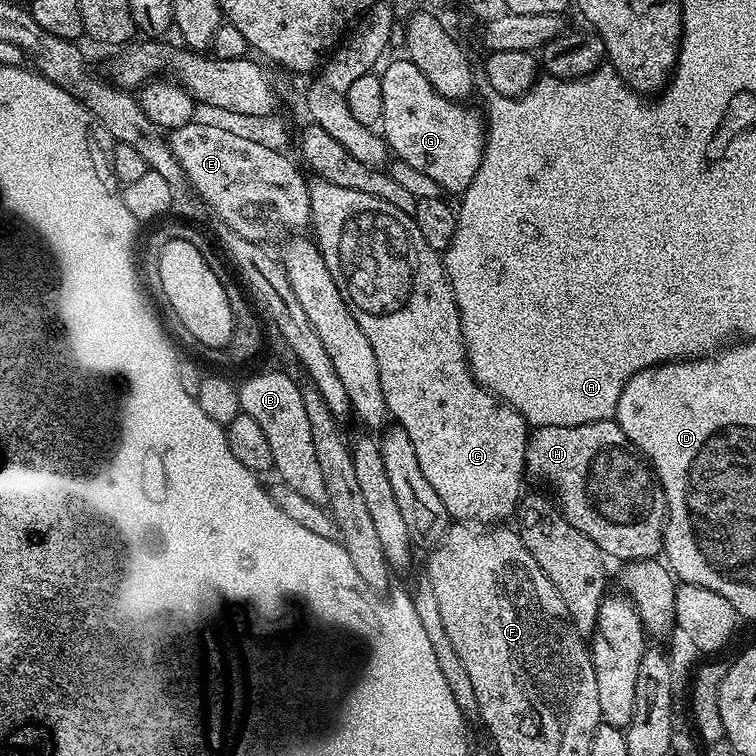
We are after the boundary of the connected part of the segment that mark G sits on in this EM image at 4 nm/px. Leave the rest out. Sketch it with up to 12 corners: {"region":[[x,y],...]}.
{"region":[[411,60],[379,73],[383,139],[463,193],[486,128]]}

